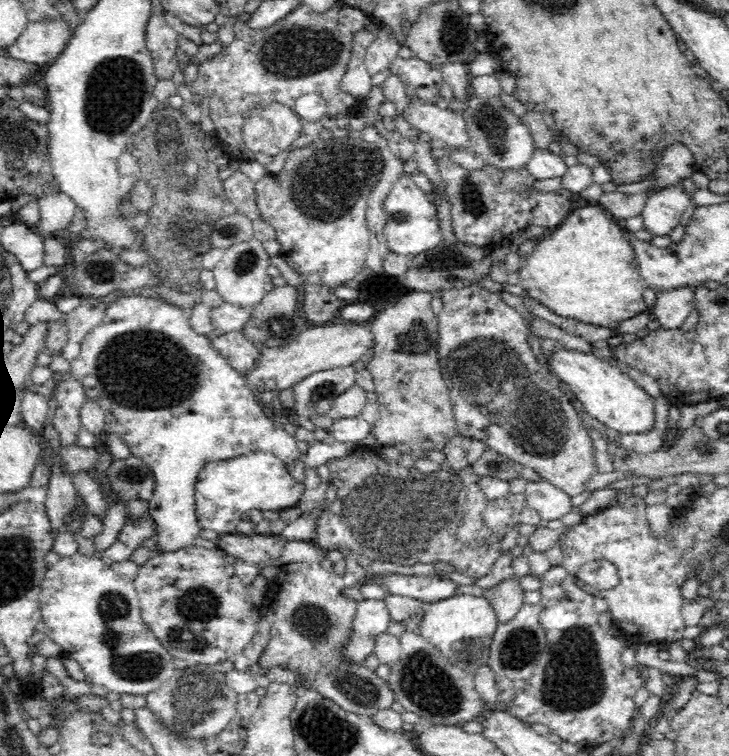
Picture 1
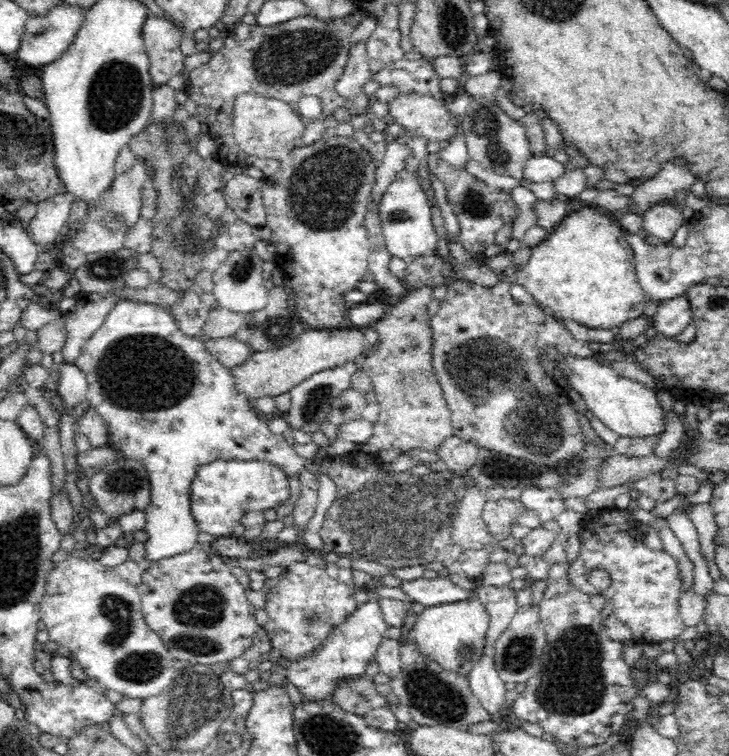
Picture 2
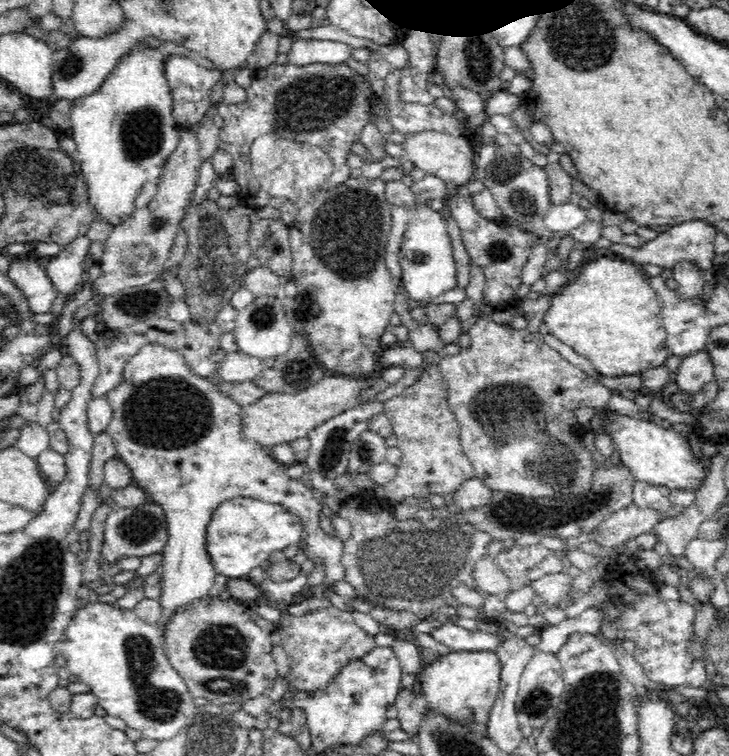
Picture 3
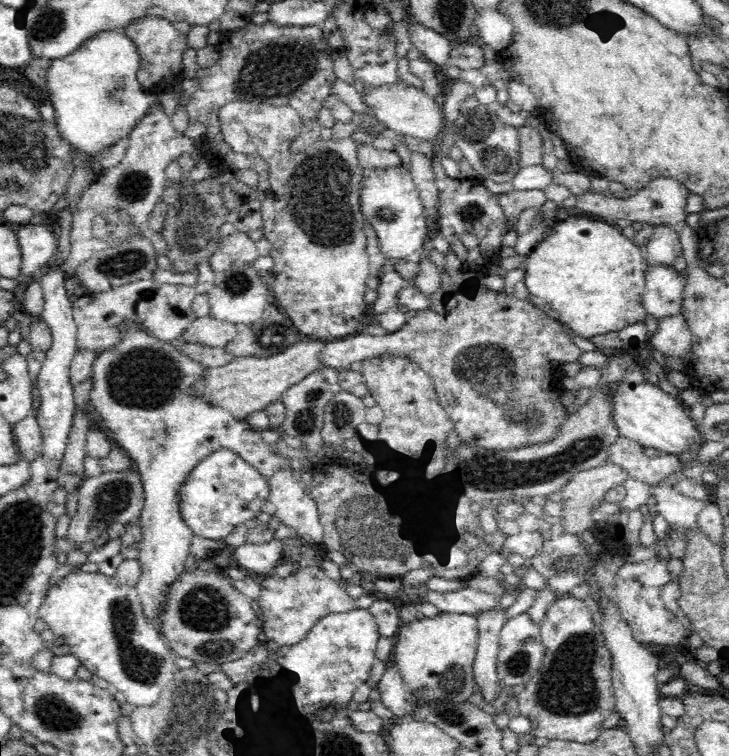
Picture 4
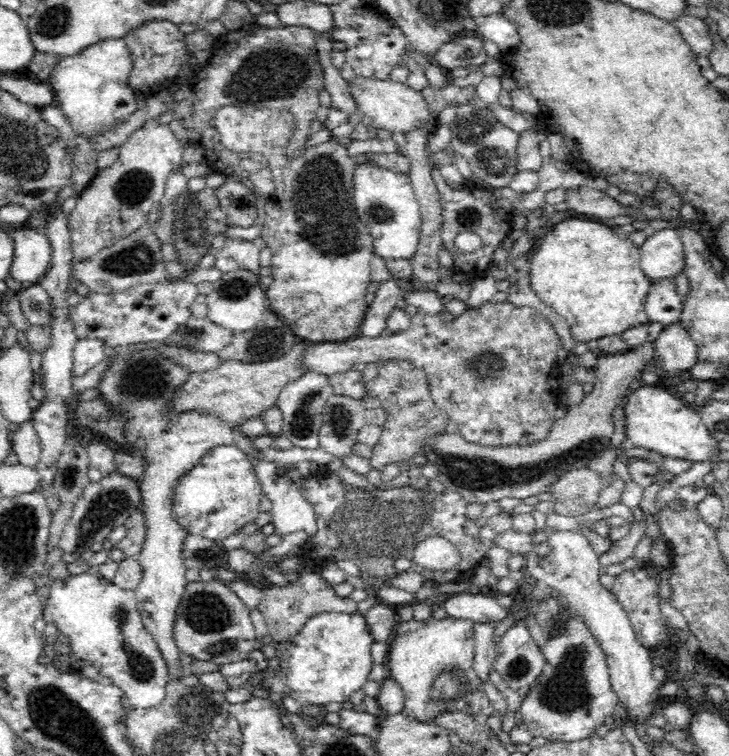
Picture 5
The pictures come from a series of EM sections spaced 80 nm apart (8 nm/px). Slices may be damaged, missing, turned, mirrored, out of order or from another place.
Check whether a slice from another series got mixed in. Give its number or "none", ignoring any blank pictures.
none

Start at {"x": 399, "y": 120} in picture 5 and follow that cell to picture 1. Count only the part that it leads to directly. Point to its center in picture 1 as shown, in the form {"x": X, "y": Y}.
{"x": 444, "y": 125}

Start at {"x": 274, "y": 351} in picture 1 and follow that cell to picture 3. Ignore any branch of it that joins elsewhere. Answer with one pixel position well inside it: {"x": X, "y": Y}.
{"x": 277, "y": 419}

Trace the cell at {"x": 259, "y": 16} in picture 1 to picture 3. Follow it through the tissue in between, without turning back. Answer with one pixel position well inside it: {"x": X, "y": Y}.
{"x": 305, "y": 52}

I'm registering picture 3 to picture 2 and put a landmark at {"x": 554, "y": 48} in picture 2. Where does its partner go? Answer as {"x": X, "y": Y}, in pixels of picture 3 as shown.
{"x": 581, "y": 92}

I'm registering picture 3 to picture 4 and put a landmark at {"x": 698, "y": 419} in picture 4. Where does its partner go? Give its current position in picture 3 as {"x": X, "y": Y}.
{"x": 720, "y": 465}

